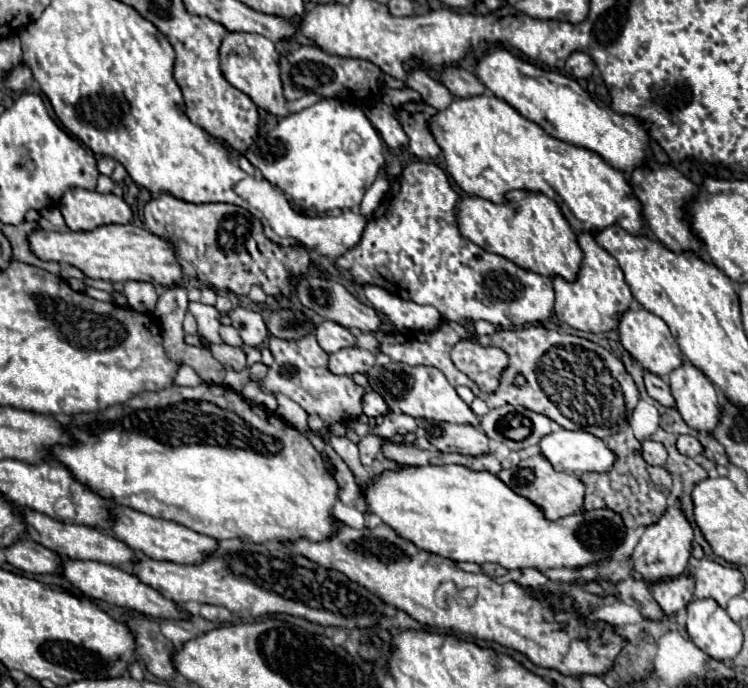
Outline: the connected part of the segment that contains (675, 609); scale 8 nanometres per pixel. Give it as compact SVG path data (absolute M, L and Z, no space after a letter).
M680 575L672 581L662 581L648 587L668 617L676 613L684 613L686 605L694 599L694 581L688 575Z

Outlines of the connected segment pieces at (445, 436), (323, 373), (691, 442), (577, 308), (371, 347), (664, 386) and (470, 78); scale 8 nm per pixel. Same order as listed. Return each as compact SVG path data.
M422 419L420 427L426 431L426 439L442 453L460 453L472 457L490 453L490 439L480 427L428 419Z
M312 333L296 341L286 341L270 335L270 351L274 355L274 365L268 369L266 379L262 379L262 389L266 393L282 393L296 401L306 413L318 413L326 425L334 421L348 421L362 413L360 401L364 389L358 387L348 375L334 375L328 369L328 353L320 349Z
M678 435L676 447L686 457L696 457L696 455L702 453L702 445L700 443L698 443L698 453L696 453L696 437L692 437L692 435Z
M576 233L576 241L584 255L576 279L566 281L560 275L552 277L556 291L556 307L554 307L556 317L560 323L566 323L580 331L604 333L616 329L616 315L624 313L624 309L628 309L632 303L632 293L624 281L622 269L610 253L606 253L602 247L596 245L590 233Z
M356 333L356 345L360 347L360 349L368 349L368 351L372 351L374 355L380 351L380 343L376 341L376 337L372 335L372 333Z
M644 371L644 383L646 383L646 391L648 391L648 395L652 399L656 399L662 405L674 407L674 397L670 393L670 387L662 377L658 377L658 375L650 373L650 371Z
M450 65L440 73L442 85L454 95L454 97L472 97L472 95L482 95L486 87L478 81L478 77L462 67Z

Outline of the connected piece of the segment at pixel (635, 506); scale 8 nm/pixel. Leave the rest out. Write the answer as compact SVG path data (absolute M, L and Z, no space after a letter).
M630 429L612 435L606 445L616 455L614 467L606 473L582 473L578 477L586 485L584 511L612 509L622 517L626 529L654 525L668 509L668 497L672 493L672 475L664 467L652 467L640 457L640 443Z

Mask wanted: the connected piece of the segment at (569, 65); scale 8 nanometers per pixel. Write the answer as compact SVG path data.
M576 51L576 53L572 53L572 55L568 57L564 71L566 71L568 75L572 75L574 79L588 79L588 77L592 75L594 67L596 67L596 65L594 65L594 61L592 61L592 57L590 57L588 53Z

